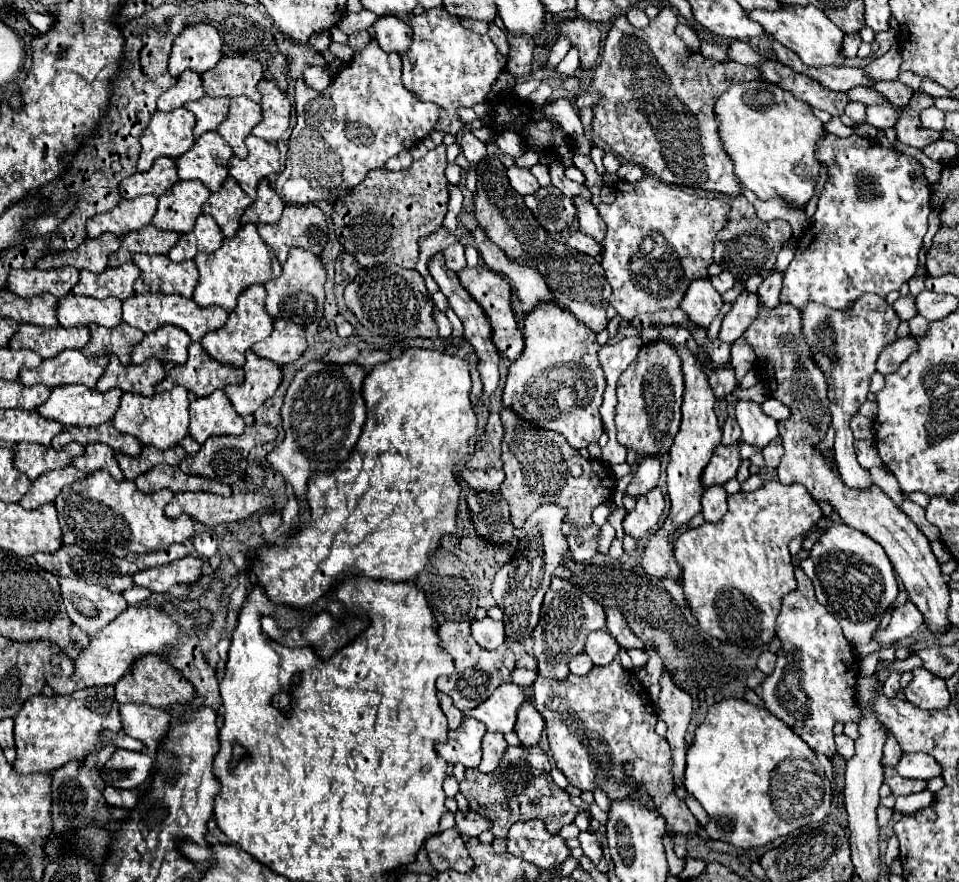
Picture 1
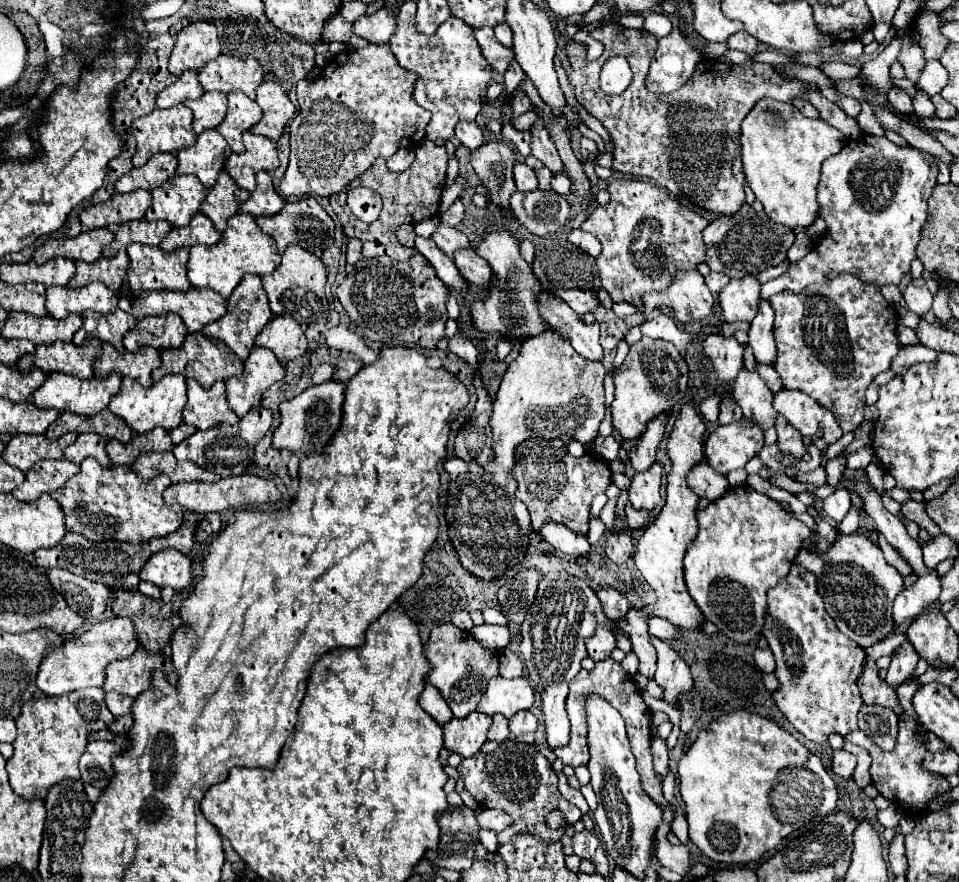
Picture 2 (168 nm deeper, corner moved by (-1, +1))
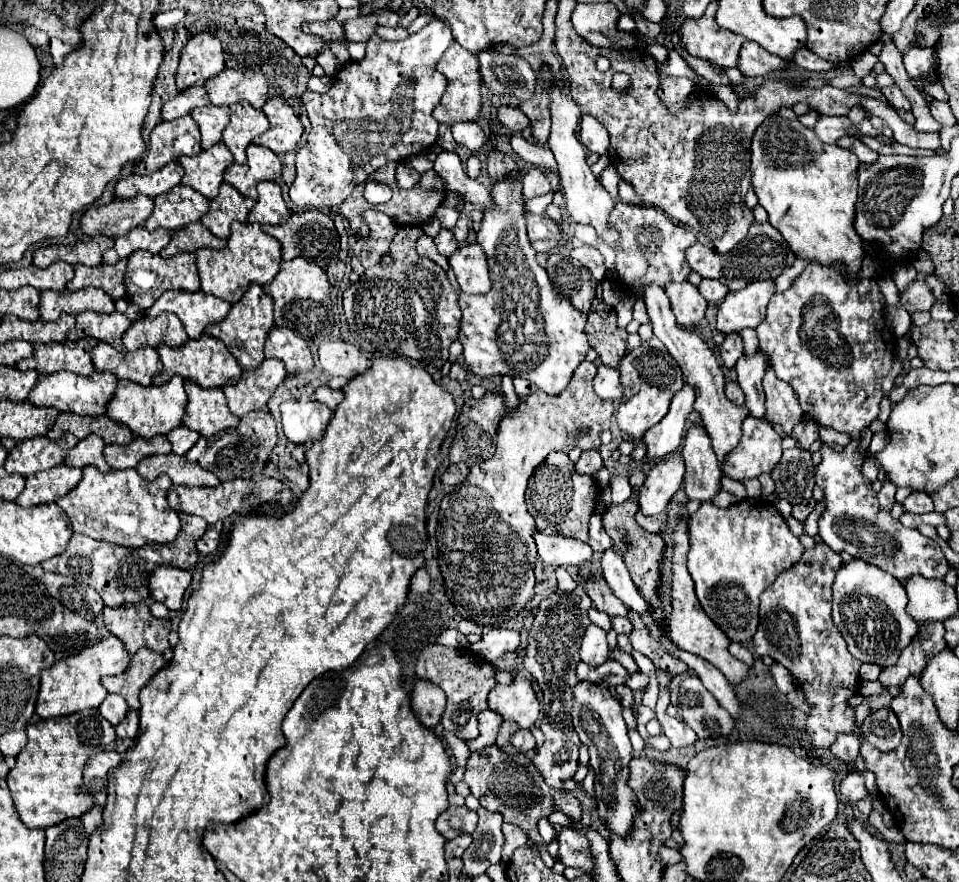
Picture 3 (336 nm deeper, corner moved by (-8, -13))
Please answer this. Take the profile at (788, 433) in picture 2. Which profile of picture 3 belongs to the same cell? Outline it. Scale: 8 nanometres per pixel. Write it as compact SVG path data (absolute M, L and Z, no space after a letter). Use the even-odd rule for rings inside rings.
M807 421L797 423L797 427L793 427L793 431L791 431L791 437L797 441L797 447L801 447L801 449L809 449L819 439L817 427L811 421L809 423Z

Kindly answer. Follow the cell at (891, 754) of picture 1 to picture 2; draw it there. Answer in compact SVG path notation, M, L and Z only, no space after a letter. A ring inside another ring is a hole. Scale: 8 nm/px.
M862 705L858 713L858 727L860 731L868 733L868 737L884 751L892 751L896 745L898 735L898 717L892 709Z

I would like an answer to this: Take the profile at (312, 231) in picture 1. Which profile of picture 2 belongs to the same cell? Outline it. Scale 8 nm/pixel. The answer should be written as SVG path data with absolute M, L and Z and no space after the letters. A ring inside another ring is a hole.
M314 197L286 203L274 217L258 217L256 221L264 233L274 237L280 253L284 253L284 249L294 243L294 245L302 245L302 249L308 249L310 253L320 257L322 251L328 245L332 245L332 241L334 241L334 221L330 219L326 209Z

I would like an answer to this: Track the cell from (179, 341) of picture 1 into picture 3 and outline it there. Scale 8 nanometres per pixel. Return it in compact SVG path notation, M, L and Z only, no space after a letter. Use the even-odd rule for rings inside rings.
M161 313L155 319L139 319L125 331L125 349L137 351L141 347L153 347L169 345L169 347L181 347L189 335L185 333L185 327L179 323L179 317L173 313Z

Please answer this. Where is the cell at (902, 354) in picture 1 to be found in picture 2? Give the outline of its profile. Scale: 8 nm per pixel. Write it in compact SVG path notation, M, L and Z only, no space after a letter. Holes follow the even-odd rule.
M908 345L908 347L900 349L900 353L892 361L890 369L898 375L898 373L904 373L910 365L934 363L934 361L938 361L938 353L934 349L928 349L924 345Z

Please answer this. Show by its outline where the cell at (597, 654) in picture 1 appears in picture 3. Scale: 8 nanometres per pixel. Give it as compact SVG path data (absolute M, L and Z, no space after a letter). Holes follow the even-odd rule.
M589 625L585 631L585 639L581 643L581 661L597 667L609 659L609 647L605 631L597 625Z

